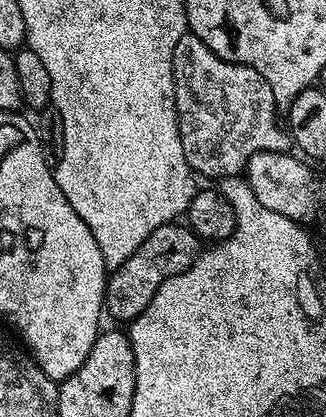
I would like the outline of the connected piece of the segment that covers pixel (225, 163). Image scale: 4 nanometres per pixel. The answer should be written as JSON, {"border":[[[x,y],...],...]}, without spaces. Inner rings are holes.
{"border":[[[186,31],[180,38],[180,42],[176,42],[176,50],[172,54],[172,74],[174,75],[174,89],[176,90],[176,110],[178,111],[178,129],[180,130],[180,142],[184,146],[184,158],[188,162],[188,166],[199,177],[211,176],[211,181],[221,182],[225,176],[237,176],[247,171],[250,160],[256,154],[261,152],[285,152],[291,147],[289,131],[285,127],[278,125],[280,113],[276,106],[276,98],[274,97],[276,88],[273,83],[269,84],[266,76],[256,74],[254,68],[249,68],[243,64],[233,64],[224,58],[220,58],[212,50],[208,50],[208,46],[204,46],[204,42],[200,42],[200,38],[196,38],[196,34],[192,31]]]}

